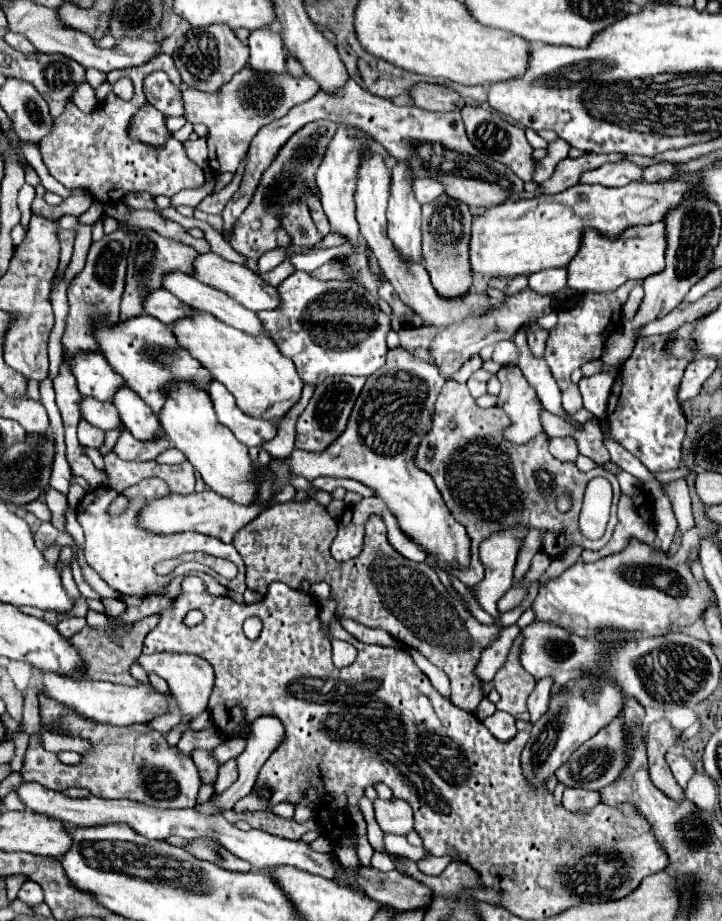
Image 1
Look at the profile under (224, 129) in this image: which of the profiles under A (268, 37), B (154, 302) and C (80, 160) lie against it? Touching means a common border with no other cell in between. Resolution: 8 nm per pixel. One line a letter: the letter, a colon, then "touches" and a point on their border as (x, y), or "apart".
A: touches (265, 71)
B: apart
C: touches (183, 102)

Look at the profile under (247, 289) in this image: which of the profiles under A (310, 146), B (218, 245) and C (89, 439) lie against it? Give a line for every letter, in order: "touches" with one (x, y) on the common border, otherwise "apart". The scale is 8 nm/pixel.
A: touches (250, 270)
B: touches (225, 258)
C: apart

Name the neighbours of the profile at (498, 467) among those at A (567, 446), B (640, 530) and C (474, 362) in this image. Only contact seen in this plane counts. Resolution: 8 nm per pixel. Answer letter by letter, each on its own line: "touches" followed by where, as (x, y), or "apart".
A: touches (554, 456)
B: touches (613, 529)
C: touches (456, 381)

